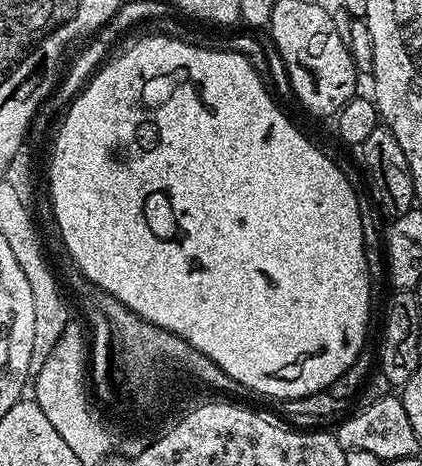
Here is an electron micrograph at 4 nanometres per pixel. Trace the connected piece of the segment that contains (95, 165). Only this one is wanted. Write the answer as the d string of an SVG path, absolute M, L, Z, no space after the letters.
M150 35L147 39L138 39L123 55L115 54L109 61L98 68L91 76L89 83L66 107L61 116L62 124L58 127L58 136L54 139L54 152L50 155L50 199L54 202L54 219L58 222L58 231L62 234L62 243L70 254L69 262L81 271L88 282L104 290L116 298L117 301L130 306L137 306L150 319L159 319L165 327L184 329L191 345L200 352L207 354L212 361L236 381L243 383L250 393L259 391L262 395L271 395L274 399L293 401L296 397L308 397L312 393L324 390L340 373L349 369L356 361L358 354L367 346L366 326L370 323L370 288L372 282L369 277L368 262L365 260L364 233L361 229L360 195L354 192L350 179L294 124L295 120L278 108L276 101L264 89L264 81L252 69L248 57L231 51L220 51L217 47L204 47L193 41L185 43L182 39L173 39L170 35Z

